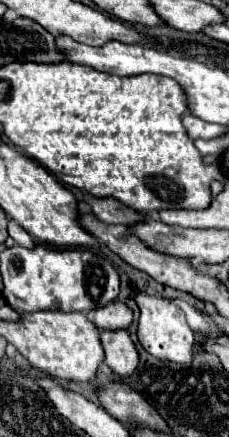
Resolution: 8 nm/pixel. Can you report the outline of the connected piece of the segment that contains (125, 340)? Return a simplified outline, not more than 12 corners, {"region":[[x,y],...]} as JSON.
{"region":[[127,330],[103,332],[105,364],[119,378],[133,374],[139,352]]}

